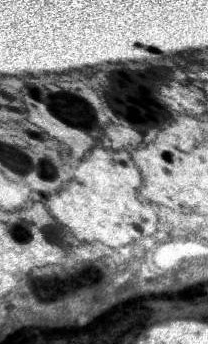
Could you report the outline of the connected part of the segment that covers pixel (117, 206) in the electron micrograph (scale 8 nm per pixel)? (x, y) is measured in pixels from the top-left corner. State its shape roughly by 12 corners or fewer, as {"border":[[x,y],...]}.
{"border":[[95,146],[43,198],[77,240],[109,248],[155,232],[127,150]]}

